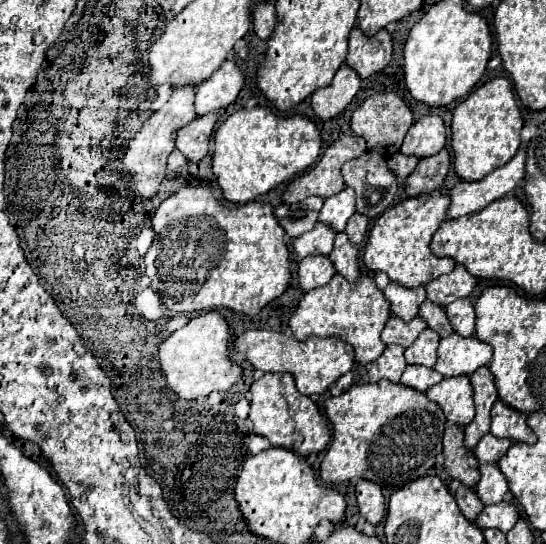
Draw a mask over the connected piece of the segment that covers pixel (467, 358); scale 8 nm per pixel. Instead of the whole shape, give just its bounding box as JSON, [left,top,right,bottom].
[434,333,492,377]

